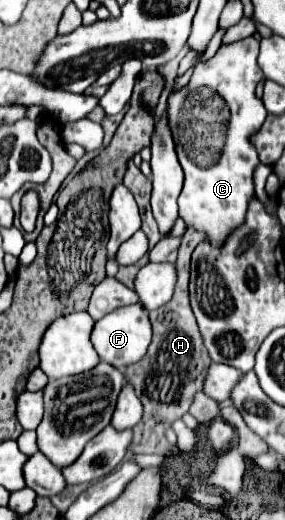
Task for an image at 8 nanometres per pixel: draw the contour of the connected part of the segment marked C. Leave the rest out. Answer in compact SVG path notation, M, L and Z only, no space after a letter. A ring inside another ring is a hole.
M254 37L240 39L228 45L222 45L216 55L208 61L200 61L194 67L194 73L186 87L172 91L168 95L168 123L172 129L172 137L176 143L178 161L184 169L184 189L178 197L180 219L186 227L204 233L206 241L212 247L222 247L232 231L236 231L246 221L246 211L250 201L256 197L254 193L254 171L260 165L258 151L252 143L252 135L256 135L266 119L264 103L256 97L256 85L264 77L258 65L260 43Z

